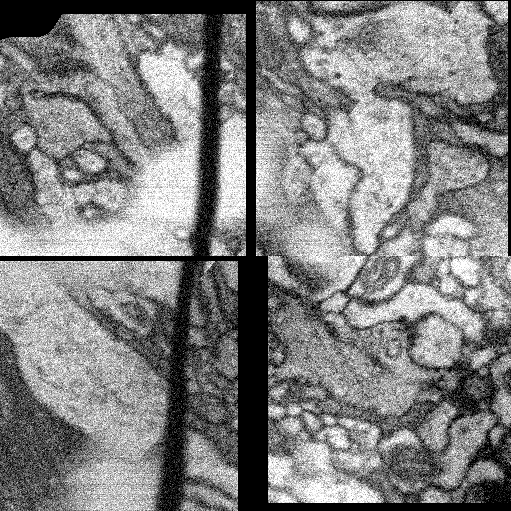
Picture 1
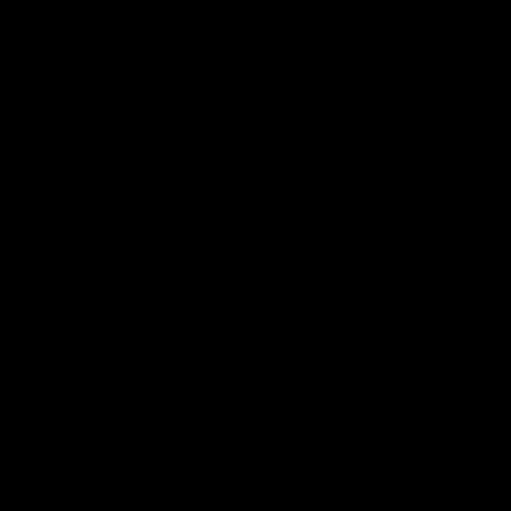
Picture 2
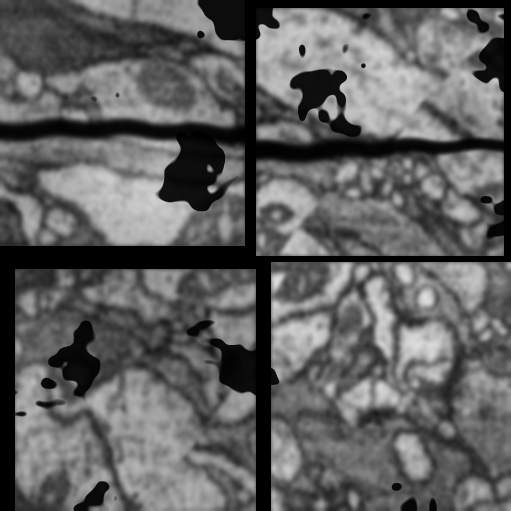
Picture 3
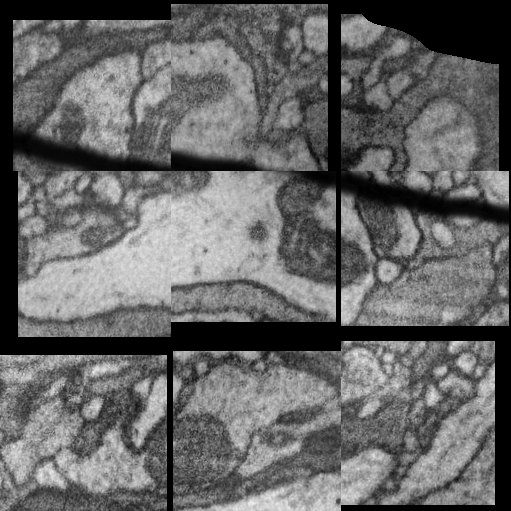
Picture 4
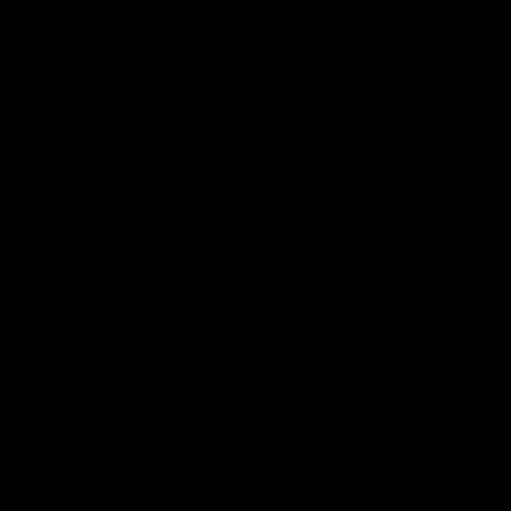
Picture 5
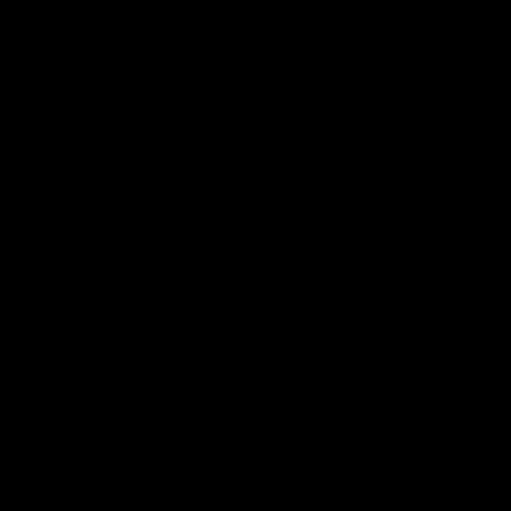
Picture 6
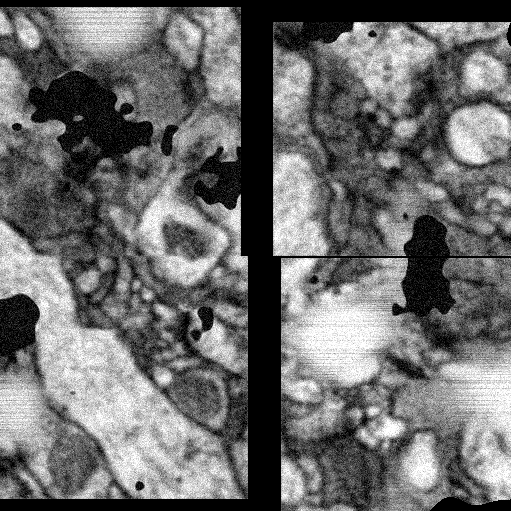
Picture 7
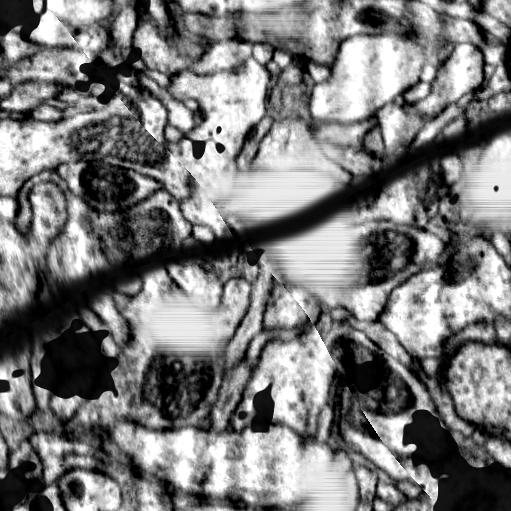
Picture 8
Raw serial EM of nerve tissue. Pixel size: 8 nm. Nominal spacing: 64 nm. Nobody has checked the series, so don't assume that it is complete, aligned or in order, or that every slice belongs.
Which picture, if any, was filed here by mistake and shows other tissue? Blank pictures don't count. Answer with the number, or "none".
8

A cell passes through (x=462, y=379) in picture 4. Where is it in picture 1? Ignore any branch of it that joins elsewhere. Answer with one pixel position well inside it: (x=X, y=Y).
(x=291, y=427)

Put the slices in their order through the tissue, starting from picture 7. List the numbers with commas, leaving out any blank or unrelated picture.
7, 3, 1, 4

